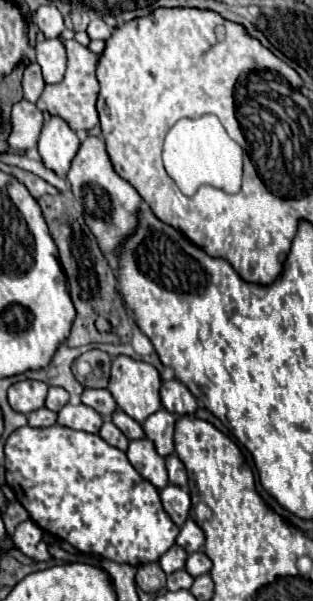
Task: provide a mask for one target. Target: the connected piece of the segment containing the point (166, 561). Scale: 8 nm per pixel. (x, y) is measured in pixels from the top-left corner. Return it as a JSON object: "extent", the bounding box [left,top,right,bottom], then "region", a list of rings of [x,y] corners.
{"extent":[159,545,187,573],"region":[[[173,545],[161,559],[159,559],[159,565],[165,573],[173,573],[177,569],[183,569],[185,567],[185,561],[187,561],[187,553],[179,547],[179,545]]]}

